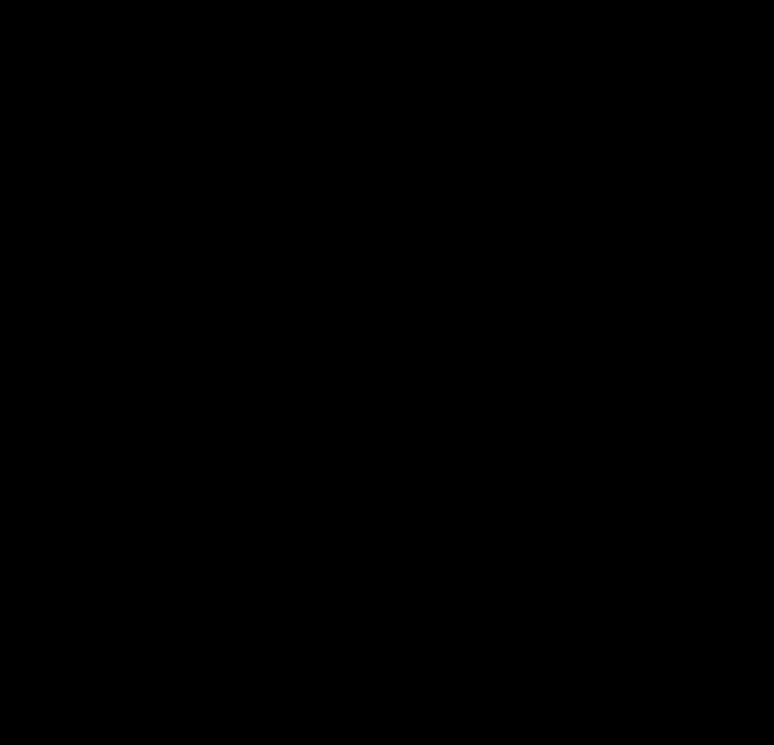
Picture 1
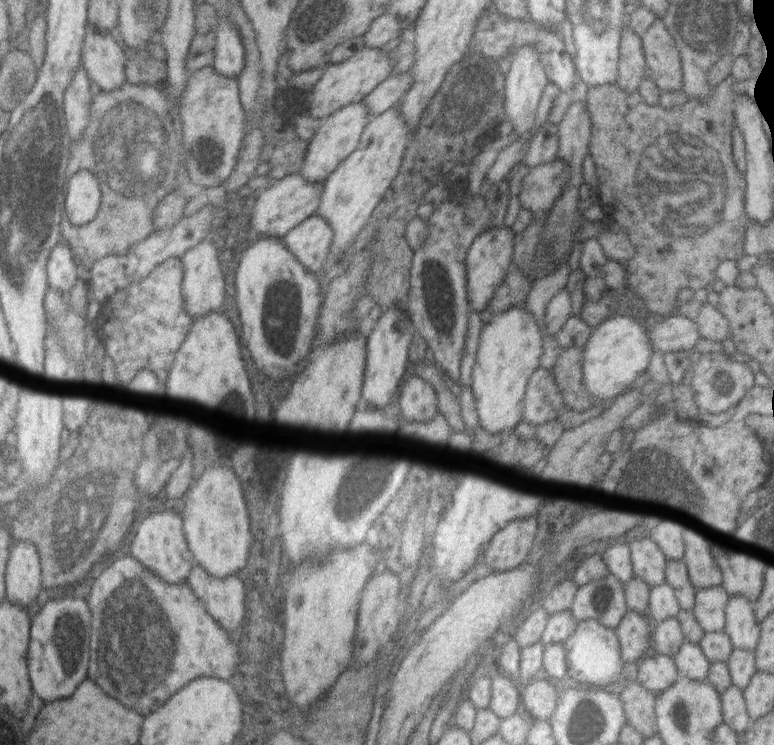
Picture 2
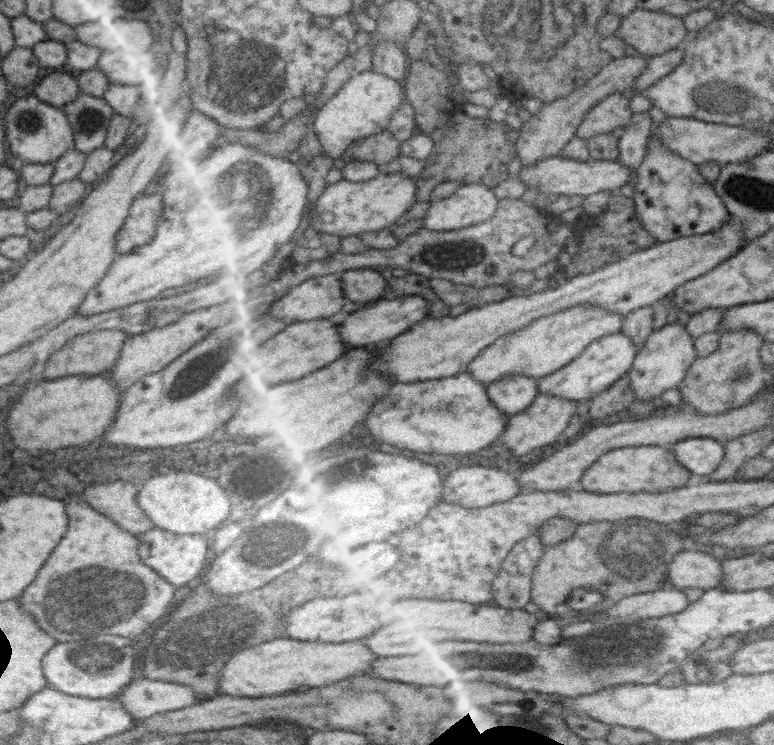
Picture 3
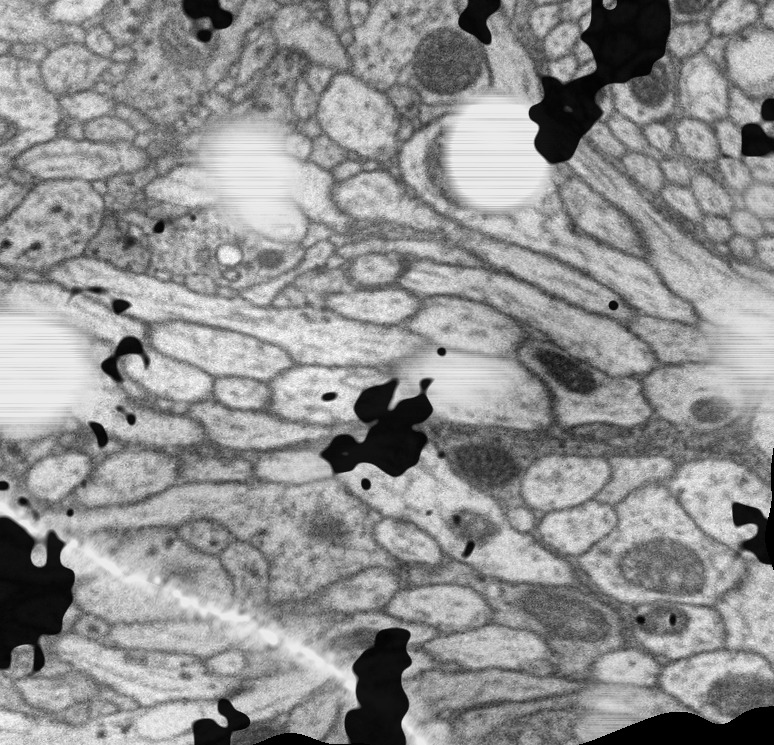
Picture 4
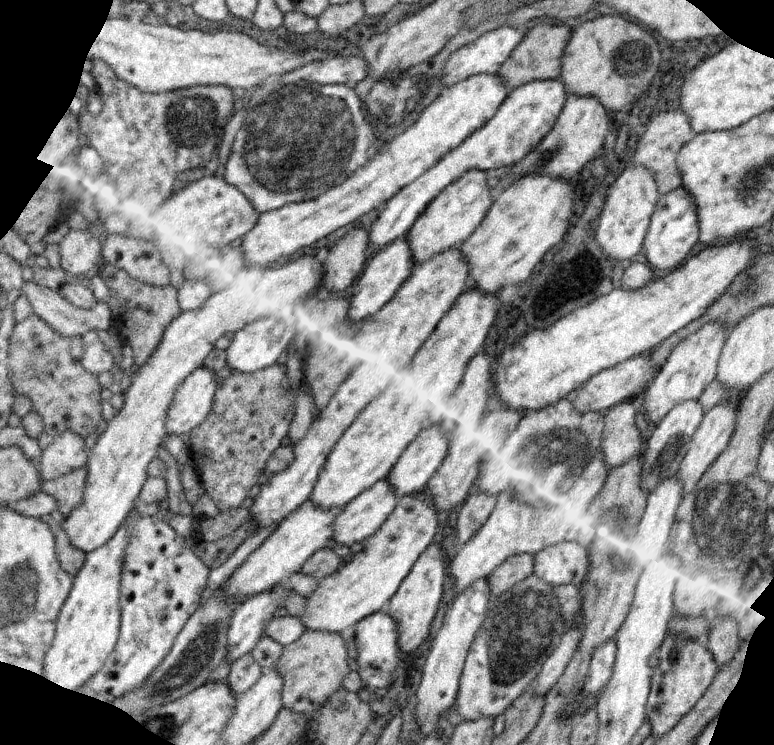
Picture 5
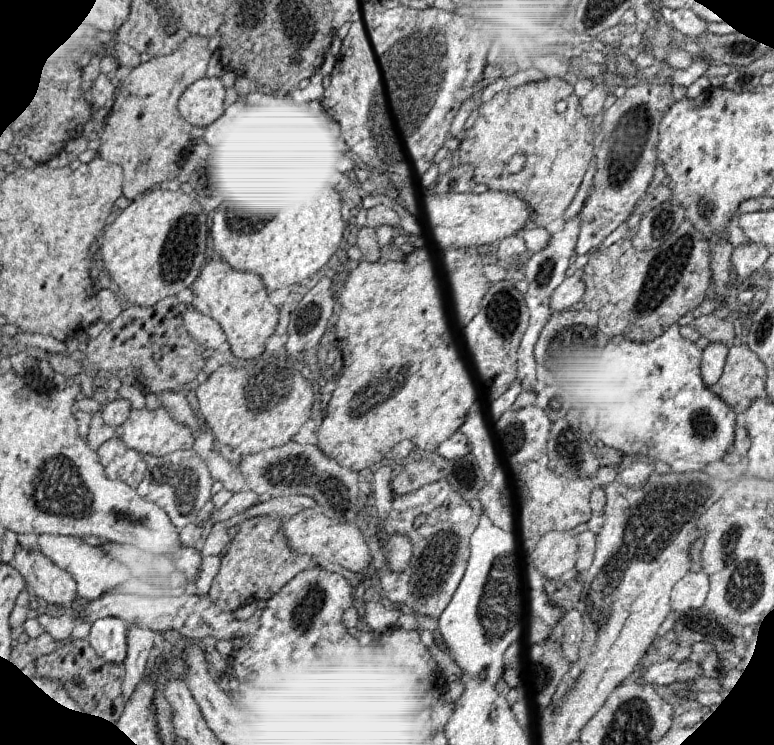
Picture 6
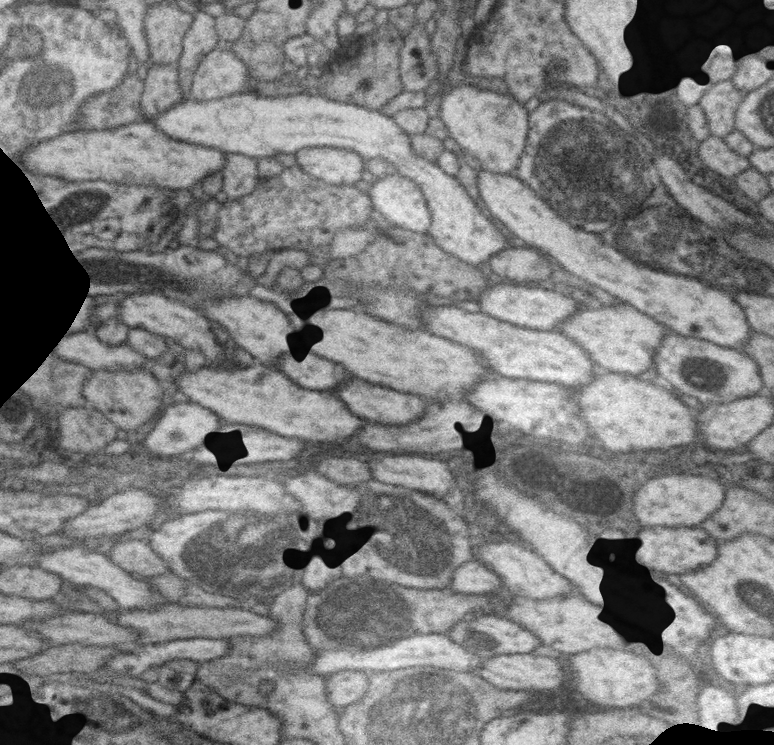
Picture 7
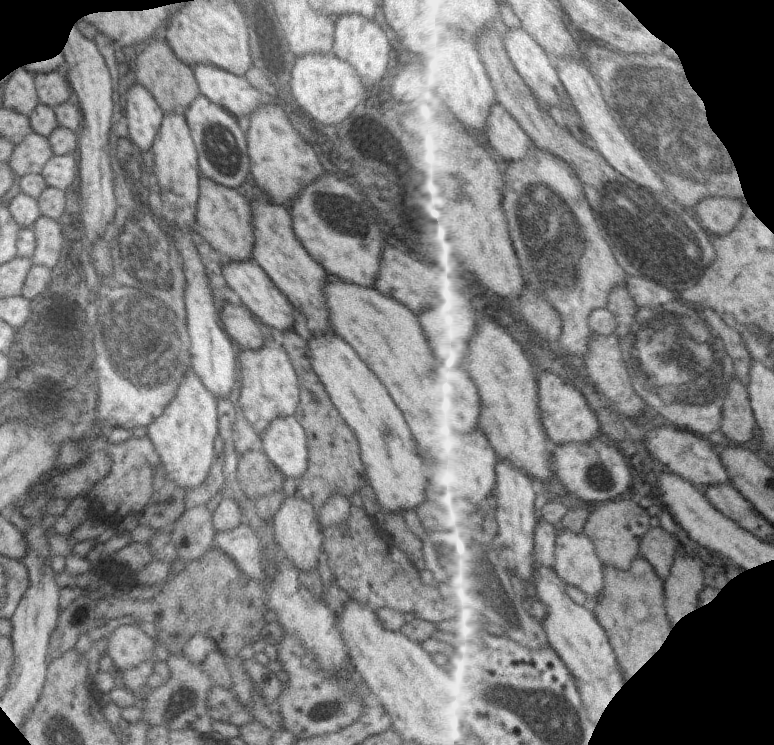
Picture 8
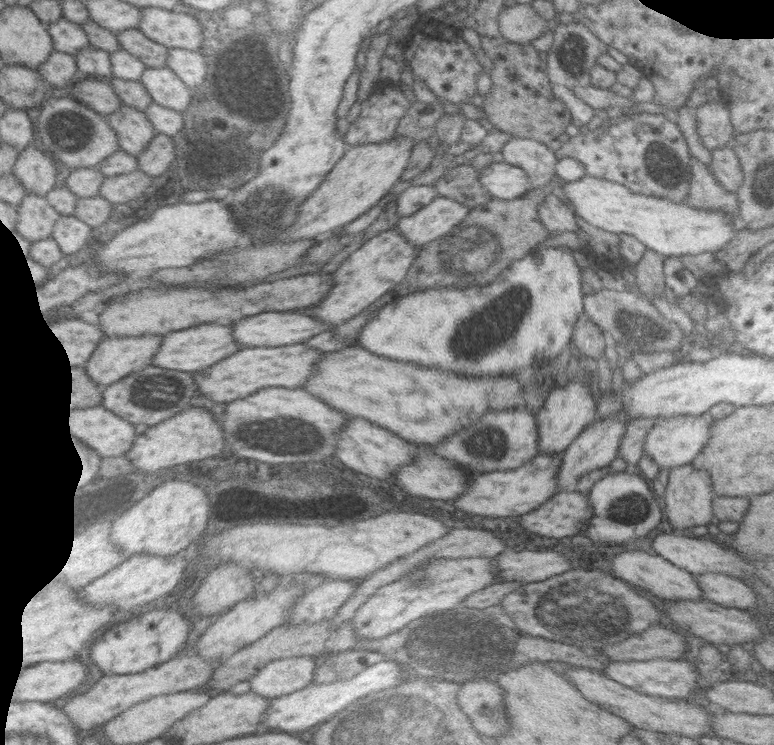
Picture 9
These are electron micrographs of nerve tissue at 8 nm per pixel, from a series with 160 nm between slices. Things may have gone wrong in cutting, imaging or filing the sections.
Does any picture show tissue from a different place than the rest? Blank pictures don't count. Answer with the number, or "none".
6

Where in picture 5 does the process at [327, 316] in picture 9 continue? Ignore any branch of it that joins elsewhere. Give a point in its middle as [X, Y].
[117, 465]

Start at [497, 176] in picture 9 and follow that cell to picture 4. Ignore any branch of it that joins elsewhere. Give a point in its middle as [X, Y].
[189, 186]

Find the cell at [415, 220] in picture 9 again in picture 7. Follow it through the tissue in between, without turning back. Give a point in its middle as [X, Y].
[403, 204]

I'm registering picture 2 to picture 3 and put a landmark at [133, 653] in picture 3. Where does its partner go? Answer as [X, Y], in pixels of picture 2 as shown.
[67, 610]

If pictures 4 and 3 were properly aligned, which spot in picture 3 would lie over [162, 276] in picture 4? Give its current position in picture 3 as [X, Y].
[568, 274]

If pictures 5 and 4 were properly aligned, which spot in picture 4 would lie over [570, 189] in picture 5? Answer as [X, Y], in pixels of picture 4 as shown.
[575, 425]

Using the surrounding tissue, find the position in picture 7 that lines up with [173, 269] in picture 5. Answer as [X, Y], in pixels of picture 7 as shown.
[420, 88]

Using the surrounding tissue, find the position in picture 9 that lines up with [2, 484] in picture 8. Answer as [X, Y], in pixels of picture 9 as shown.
[290, 14]

